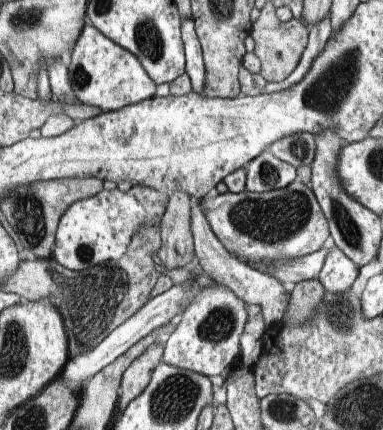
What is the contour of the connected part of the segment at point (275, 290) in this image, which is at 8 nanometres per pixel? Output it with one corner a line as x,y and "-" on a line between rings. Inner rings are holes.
191,198
191,231
194,238
195,254
199,258
204,272
217,284
230,287
240,299
243,299
243,302
261,306
261,314
265,319
266,326
278,324
289,306
291,294
287,292
280,280
241,262
219,242
207,222
207,217
201,208
200,198

